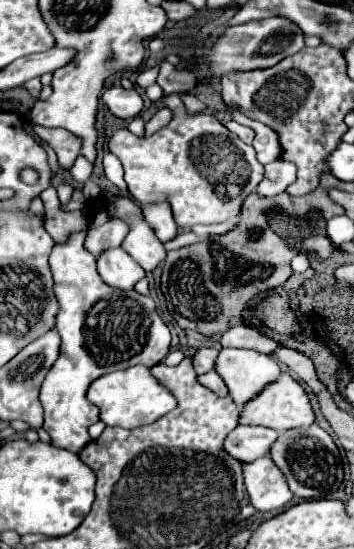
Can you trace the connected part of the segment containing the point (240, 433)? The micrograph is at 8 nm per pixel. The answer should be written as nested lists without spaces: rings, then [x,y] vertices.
[[[236,426],[232,434],[224,440],[224,450],[232,454],[232,458],[240,462],[250,462],[268,454],[272,442],[278,438],[276,430],[262,426]]]

